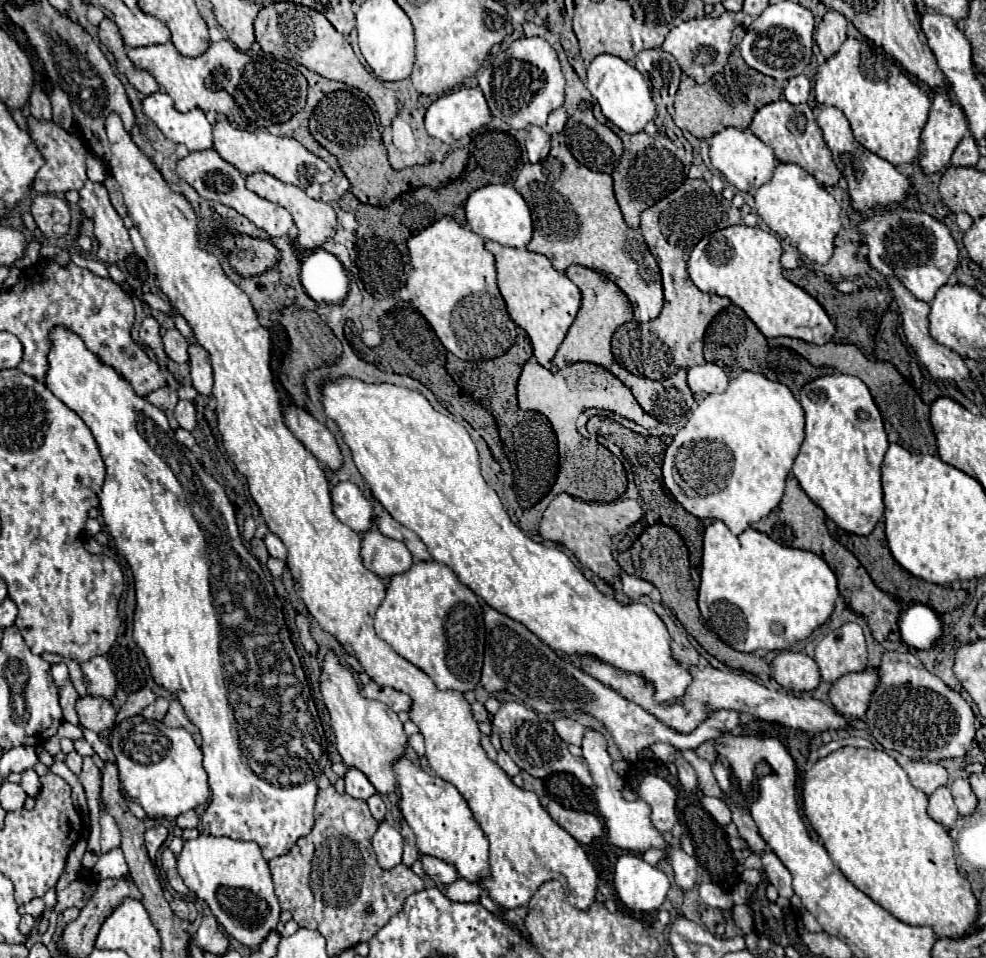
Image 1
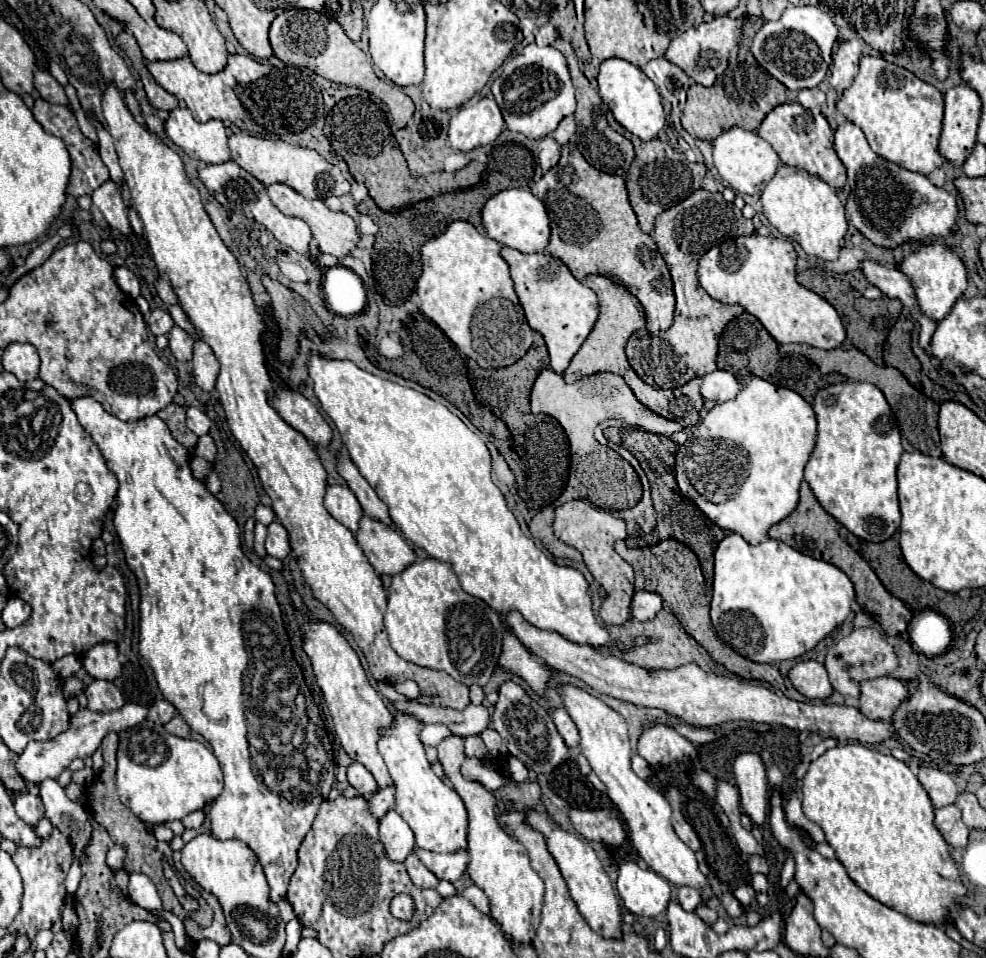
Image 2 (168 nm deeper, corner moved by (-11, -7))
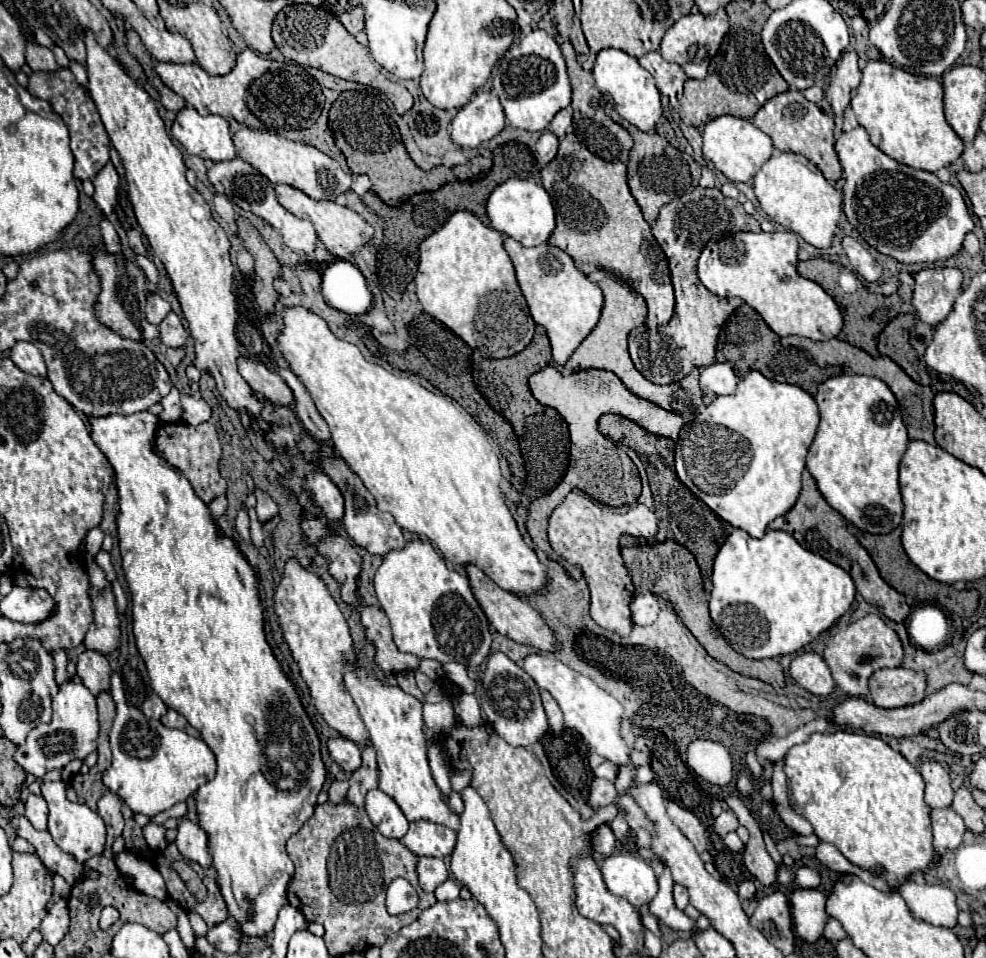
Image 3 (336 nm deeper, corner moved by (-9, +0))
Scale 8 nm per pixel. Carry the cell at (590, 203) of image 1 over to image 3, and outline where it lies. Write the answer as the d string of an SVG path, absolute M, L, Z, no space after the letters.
M568 134L560 140L558 156L540 172L540 184L552 198L556 210L556 228L548 238L548 244L562 248L576 264L576 268L584 274L592 270L606 270L626 282L632 290L644 296L648 304L648 326L662 326L668 324L674 312L674 290L670 282L668 260L658 246L656 238L650 232L650 226L642 218L642 212L632 198L628 184L626 184L626 164L622 162L606 162L594 154L590 154L576 136Z

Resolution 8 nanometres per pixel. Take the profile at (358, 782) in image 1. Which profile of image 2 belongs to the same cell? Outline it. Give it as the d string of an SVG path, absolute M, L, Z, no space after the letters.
M350 763L348 765L348 783L368 799L368 795L372 795L372 791L376 791L378 783L374 781L372 773L362 765L362 763Z

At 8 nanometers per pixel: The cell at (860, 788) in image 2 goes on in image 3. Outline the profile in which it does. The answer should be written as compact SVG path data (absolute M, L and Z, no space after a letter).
M832 732L812 734L808 742L792 746L784 756L784 772L788 776L792 804L812 826L822 842L834 844L854 866L872 870L880 866L878 876L894 890L902 880L912 880L916 872L926 870L936 852L932 846L930 806L924 800L924 780L920 772L886 742L868 734Z

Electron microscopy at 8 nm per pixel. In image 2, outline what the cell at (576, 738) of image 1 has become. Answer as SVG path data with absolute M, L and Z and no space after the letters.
M560 707L552 709L552 711L550 711L550 715L552 715L552 721L554 721L554 725L556 725L558 733L562 735L564 743L566 743L568 747L578 747L578 743L580 743L580 737L578 737L576 725L572 723L570 715L568 715L564 709L560 709Z

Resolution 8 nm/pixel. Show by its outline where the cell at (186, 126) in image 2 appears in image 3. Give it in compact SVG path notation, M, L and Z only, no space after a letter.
M182 108L170 132L192 156L210 158L212 162L236 156L228 122L222 116L200 116L194 108Z

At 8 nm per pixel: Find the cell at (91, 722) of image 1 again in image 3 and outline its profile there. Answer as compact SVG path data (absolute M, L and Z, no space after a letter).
M84 650L78 656L76 662L76 672L82 680L82 684L94 694L98 696L100 692L110 692L110 664L106 660L106 656L94 652L94 650Z

